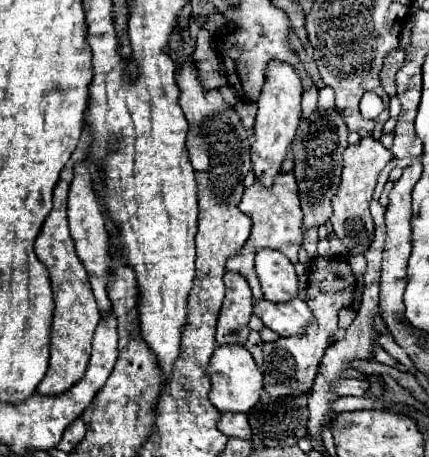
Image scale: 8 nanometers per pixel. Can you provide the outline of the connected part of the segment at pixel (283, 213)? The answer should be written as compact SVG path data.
M279 174L279 178L275 178L271 190L267 190L267 188L263 188L259 184L253 184L249 188L245 188L245 194L243 194L243 198L239 202L239 210L245 212L251 218L253 228L251 228L251 236L245 242L241 254L231 256L227 260L227 270L229 272L237 272L241 276L247 276L249 272L253 272L253 268L255 268L253 258L255 258L255 252L259 248L279 250L293 264L297 262L297 250L299 250L299 246L303 242L303 228L301 228L303 212L299 208L299 194L297 194L297 184L295 184L293 174Z

